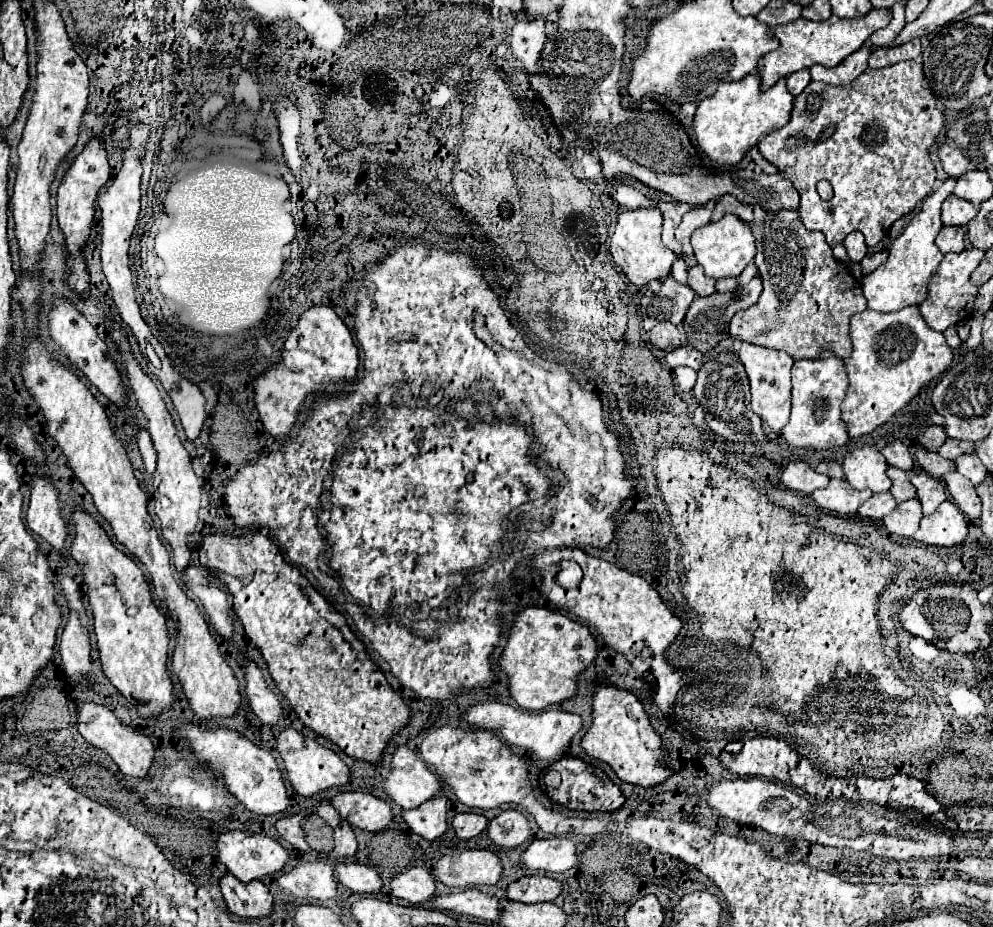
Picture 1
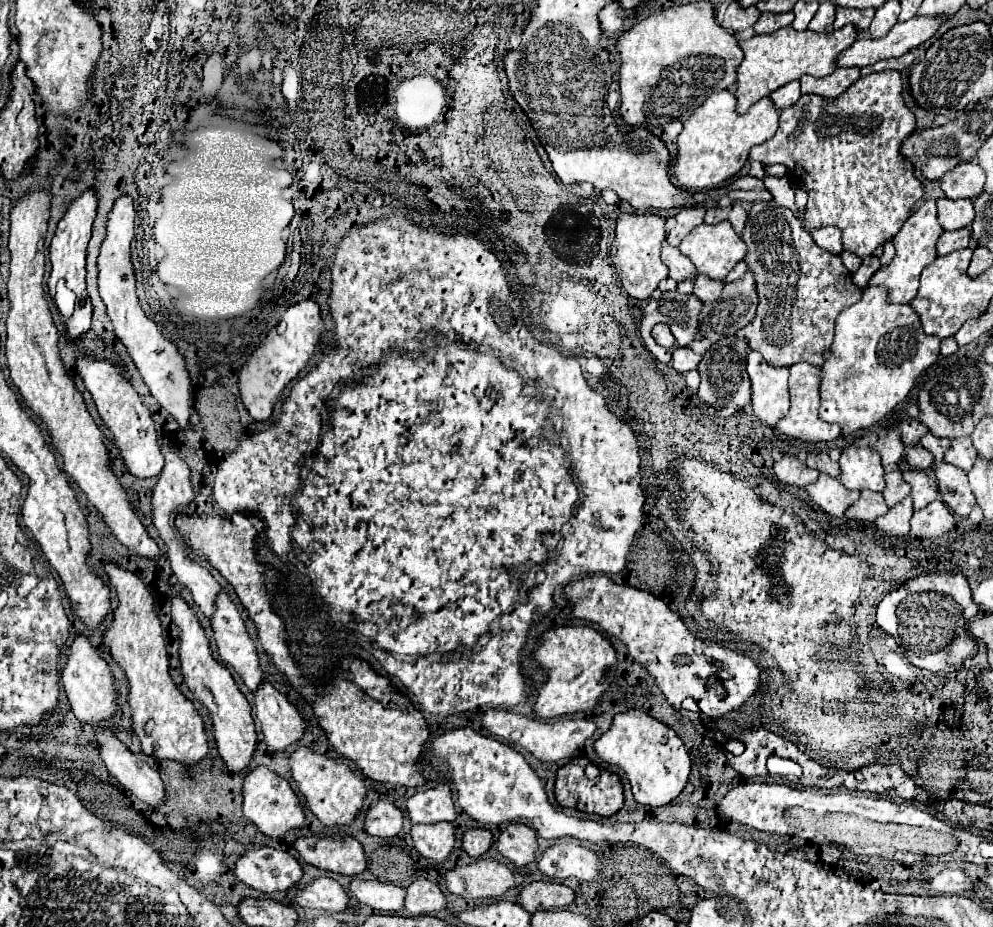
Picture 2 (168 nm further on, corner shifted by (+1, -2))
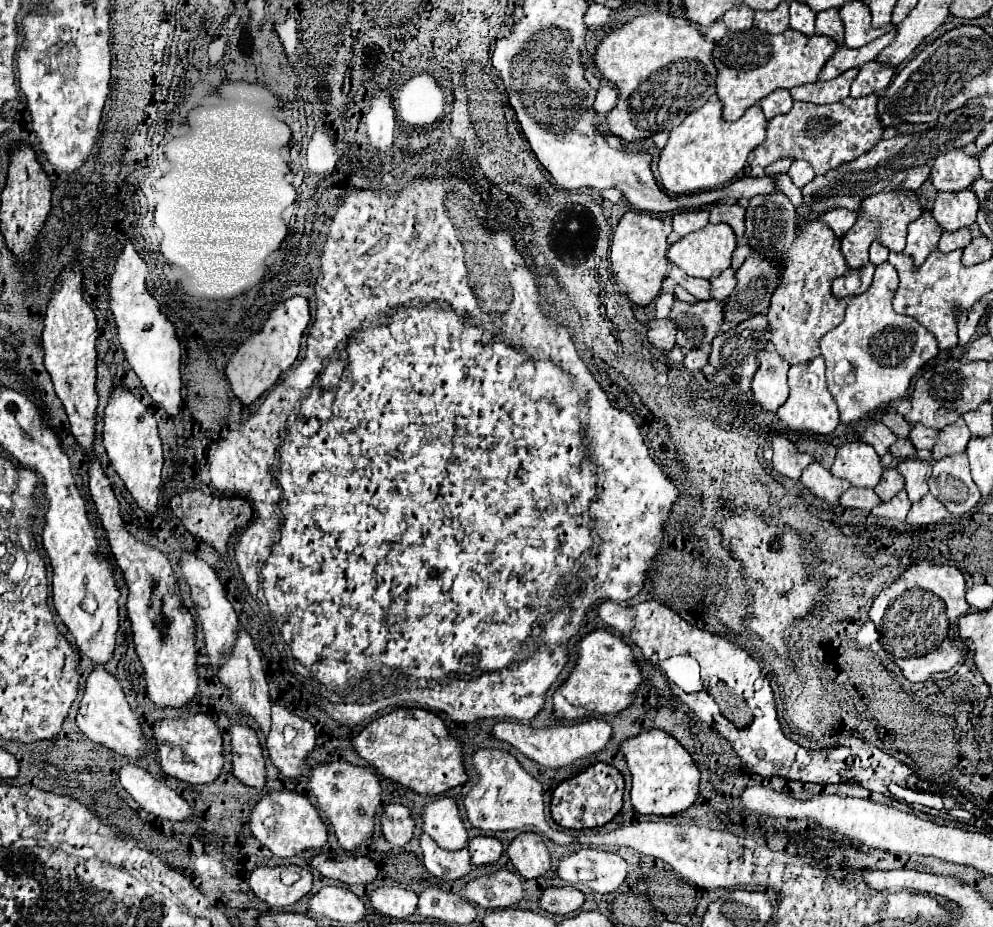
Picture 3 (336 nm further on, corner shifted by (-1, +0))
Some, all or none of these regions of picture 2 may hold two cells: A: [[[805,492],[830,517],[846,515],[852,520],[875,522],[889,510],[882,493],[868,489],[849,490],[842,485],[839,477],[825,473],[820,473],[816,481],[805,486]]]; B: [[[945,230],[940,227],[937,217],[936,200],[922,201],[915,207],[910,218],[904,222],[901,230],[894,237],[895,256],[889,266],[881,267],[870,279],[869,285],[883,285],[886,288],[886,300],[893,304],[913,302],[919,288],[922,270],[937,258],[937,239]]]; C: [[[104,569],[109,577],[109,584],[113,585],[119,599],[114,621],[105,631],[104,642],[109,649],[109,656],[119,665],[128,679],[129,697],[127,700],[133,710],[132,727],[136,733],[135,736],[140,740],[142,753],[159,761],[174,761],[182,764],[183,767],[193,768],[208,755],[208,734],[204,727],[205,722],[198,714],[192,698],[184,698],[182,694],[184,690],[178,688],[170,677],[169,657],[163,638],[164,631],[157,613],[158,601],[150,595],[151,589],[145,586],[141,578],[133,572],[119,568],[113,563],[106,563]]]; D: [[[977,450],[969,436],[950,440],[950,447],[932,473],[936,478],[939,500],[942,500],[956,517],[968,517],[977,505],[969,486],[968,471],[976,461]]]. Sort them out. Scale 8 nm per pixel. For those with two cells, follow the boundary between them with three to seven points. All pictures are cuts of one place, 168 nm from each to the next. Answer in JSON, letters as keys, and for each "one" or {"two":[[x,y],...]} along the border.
{"A":{"two":[[860,491],[857,499],[845,509],[845,514]]},"B":"one","C":"one","D":{"two":[[943,461],[945,460],[956,465],[966,473]]}}

